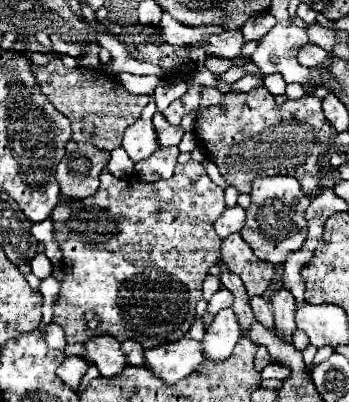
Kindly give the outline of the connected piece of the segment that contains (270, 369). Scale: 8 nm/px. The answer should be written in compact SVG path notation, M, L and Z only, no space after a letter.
M278 363L266 365L262 371L262 379L282 379L284 381L288 377L290 377L290 369L284 365L278 365Z

